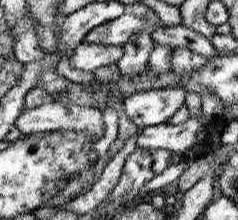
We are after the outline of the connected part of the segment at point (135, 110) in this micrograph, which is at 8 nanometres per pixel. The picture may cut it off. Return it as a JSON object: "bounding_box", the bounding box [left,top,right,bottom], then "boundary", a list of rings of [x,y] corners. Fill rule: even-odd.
{"bounding_box":[123,87,184,129],"boundary":[[[178,87],[158,90],[141,90],[123,97],[124,114],[138,129],[166,124],[182,106],[184,91]]]}

